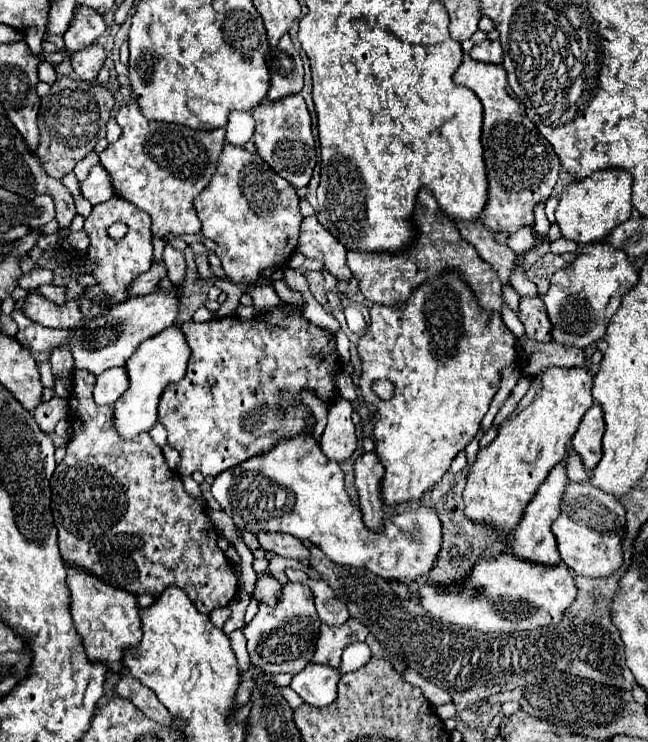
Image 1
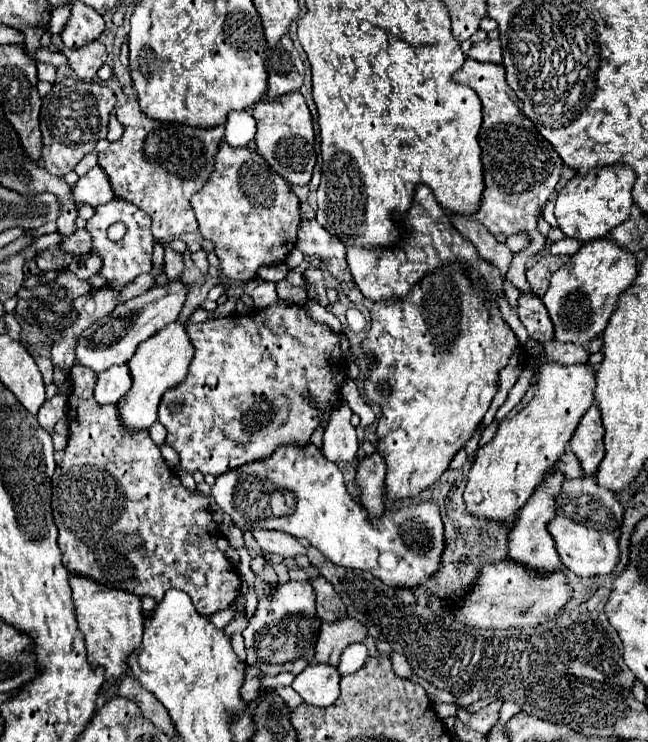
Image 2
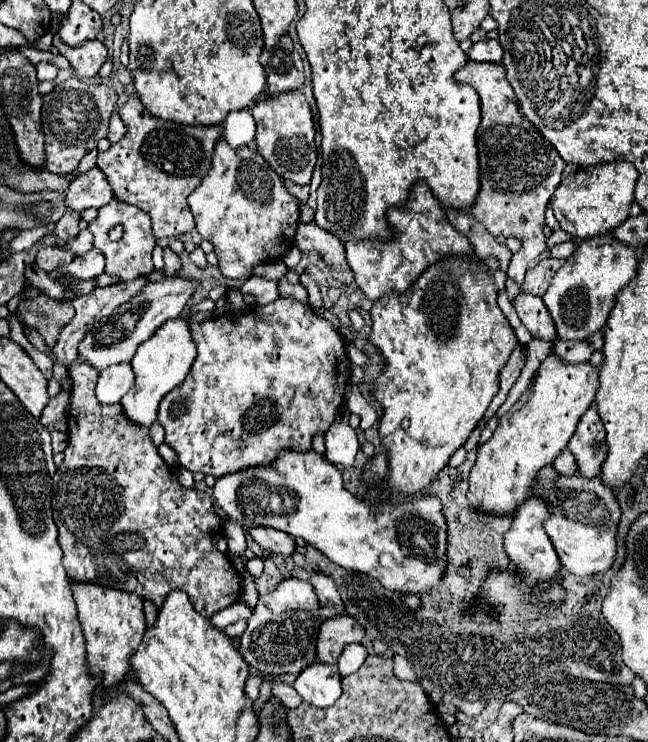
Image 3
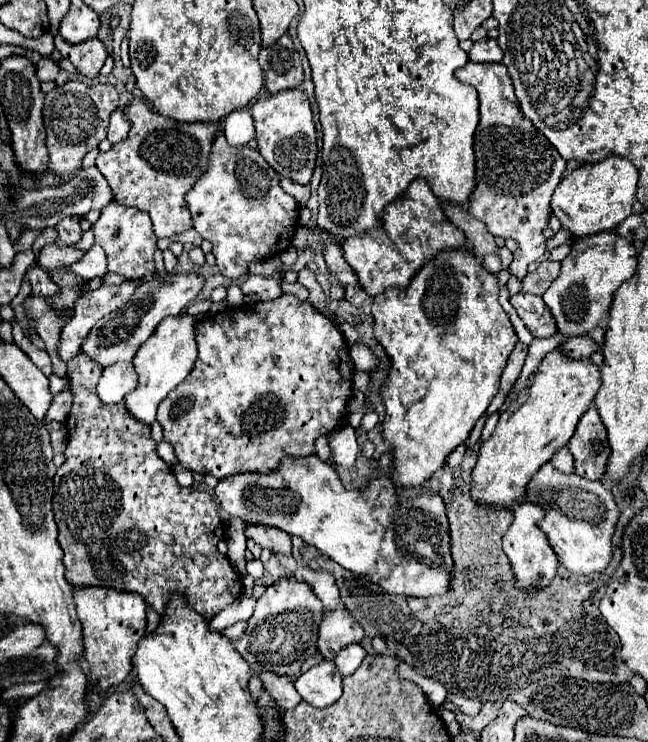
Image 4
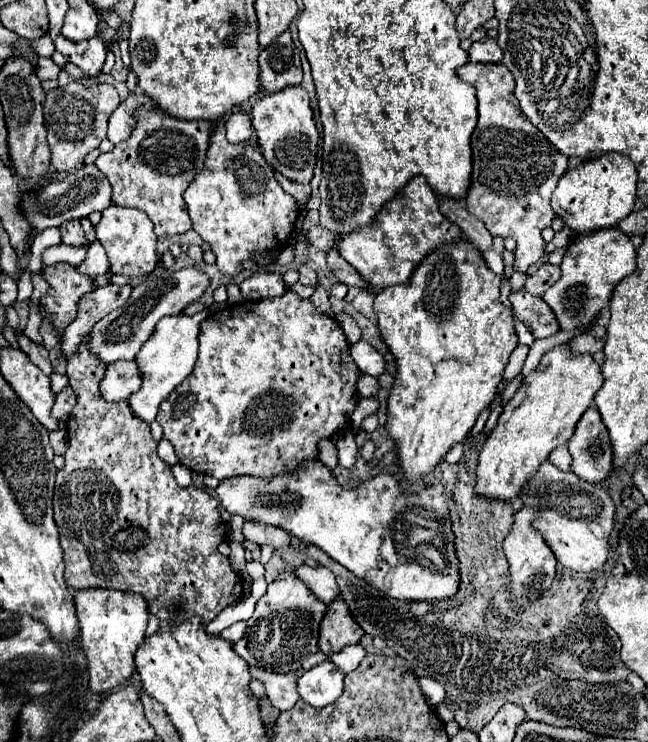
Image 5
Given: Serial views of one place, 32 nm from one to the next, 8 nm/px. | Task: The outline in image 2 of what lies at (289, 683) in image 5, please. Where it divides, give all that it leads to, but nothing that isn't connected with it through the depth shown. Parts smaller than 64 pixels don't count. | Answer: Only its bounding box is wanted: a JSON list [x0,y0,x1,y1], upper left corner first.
[276,686,304,710]

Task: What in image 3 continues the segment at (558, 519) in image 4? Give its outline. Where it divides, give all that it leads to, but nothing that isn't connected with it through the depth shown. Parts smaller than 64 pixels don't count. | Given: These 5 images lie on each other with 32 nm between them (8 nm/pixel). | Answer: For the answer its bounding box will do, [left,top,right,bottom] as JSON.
[534,466,622,576]

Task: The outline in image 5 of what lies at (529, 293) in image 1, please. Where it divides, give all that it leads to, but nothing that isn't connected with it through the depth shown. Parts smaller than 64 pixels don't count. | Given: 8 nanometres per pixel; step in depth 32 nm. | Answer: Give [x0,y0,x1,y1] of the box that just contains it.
[456,62,568,274]

